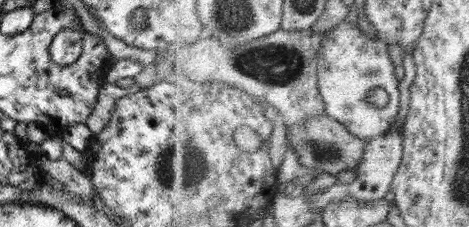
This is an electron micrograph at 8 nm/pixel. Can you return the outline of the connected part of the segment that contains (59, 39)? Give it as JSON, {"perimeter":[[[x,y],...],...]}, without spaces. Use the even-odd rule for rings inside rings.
{"perimeter":[[[64,28],[52,36],[48,46],[50,59],[58,65],[74,63],[82,49],[82,32],[79,29]]]}

